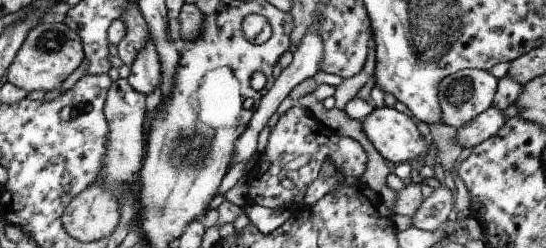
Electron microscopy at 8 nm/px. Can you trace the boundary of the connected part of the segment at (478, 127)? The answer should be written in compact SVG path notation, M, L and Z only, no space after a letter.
M492 106L482 114L478 114L474 120L470 120L468 126L458 129L456 140L460 146L464 146L464 149L477 146L496 136L507 120L500 108Z

